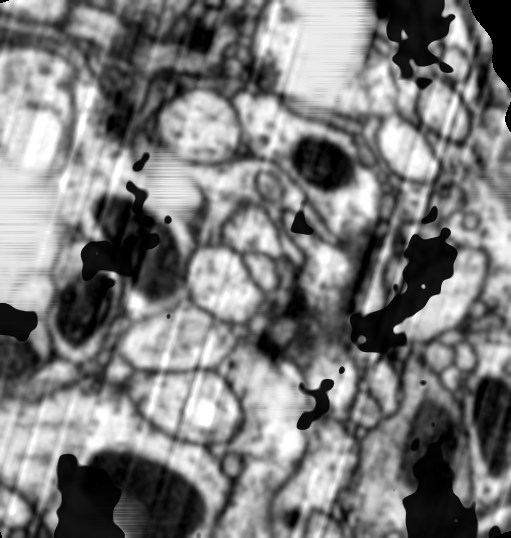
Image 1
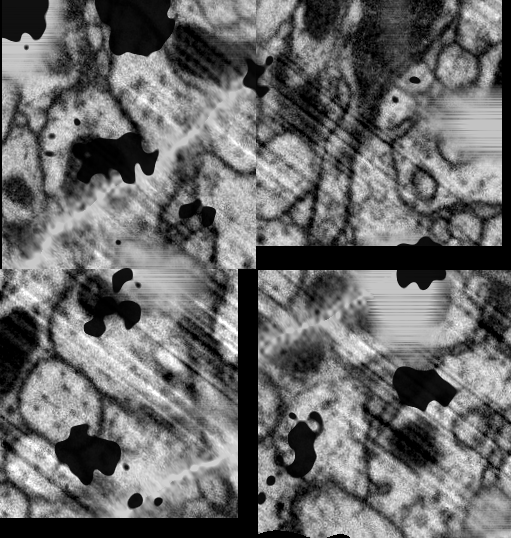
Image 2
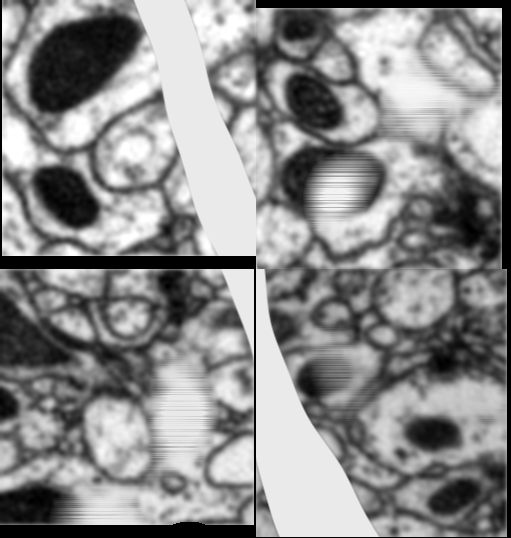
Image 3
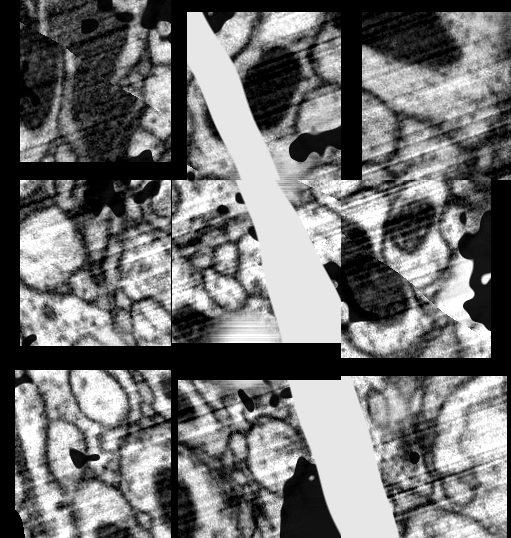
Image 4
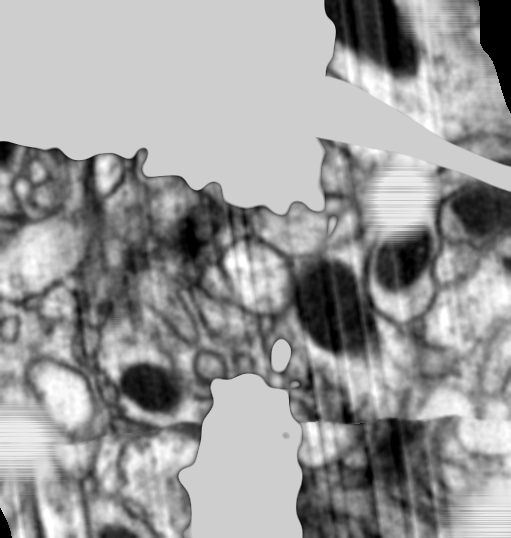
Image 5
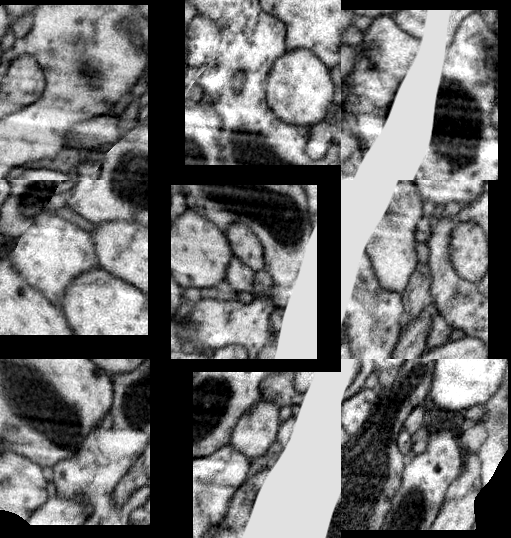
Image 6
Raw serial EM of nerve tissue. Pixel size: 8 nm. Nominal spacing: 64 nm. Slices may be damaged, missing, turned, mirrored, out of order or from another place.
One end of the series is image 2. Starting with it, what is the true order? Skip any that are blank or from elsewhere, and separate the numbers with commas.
2, 6, 4, 3, 5, 1

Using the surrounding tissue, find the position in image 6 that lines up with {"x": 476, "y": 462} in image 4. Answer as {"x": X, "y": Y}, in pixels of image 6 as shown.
{"x": 96, "y": 41}

